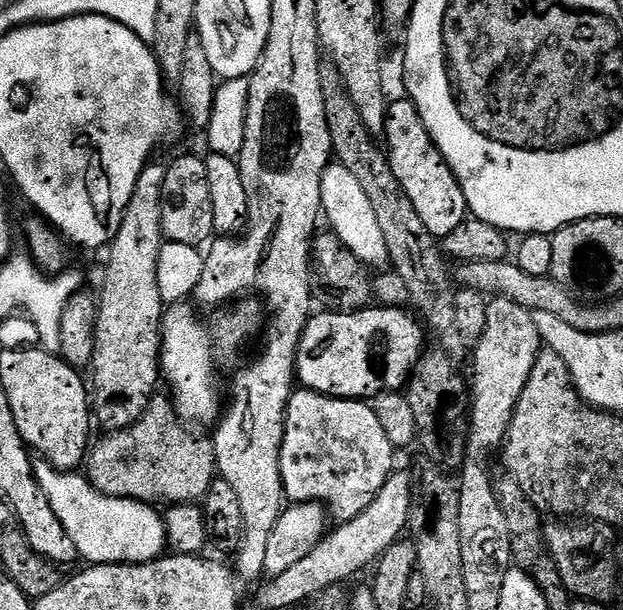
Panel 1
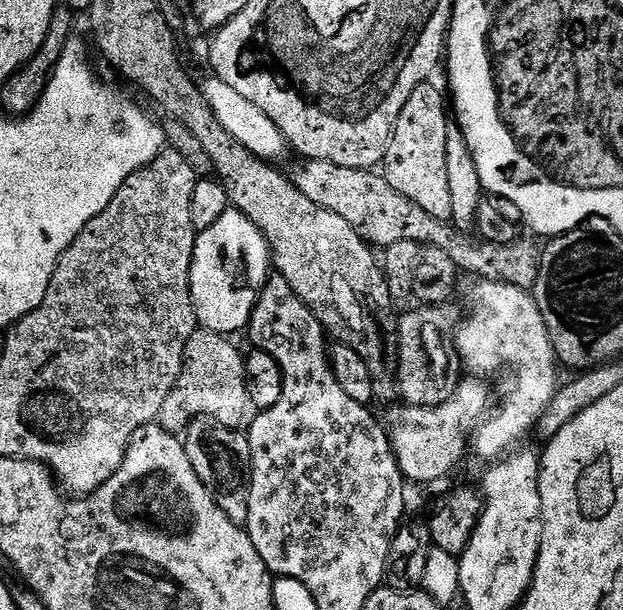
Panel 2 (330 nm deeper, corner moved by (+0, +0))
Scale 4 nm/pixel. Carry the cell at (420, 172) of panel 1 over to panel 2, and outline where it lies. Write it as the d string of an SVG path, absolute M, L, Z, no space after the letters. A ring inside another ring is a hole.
M432 82L419 84L406 98L402 114L392 131L388 149L382 161L382 175L394 190L421 207L431 218L451 221L450 189L446 174L446 130L450 123L450 112L444 109L446 96L432 85Z

